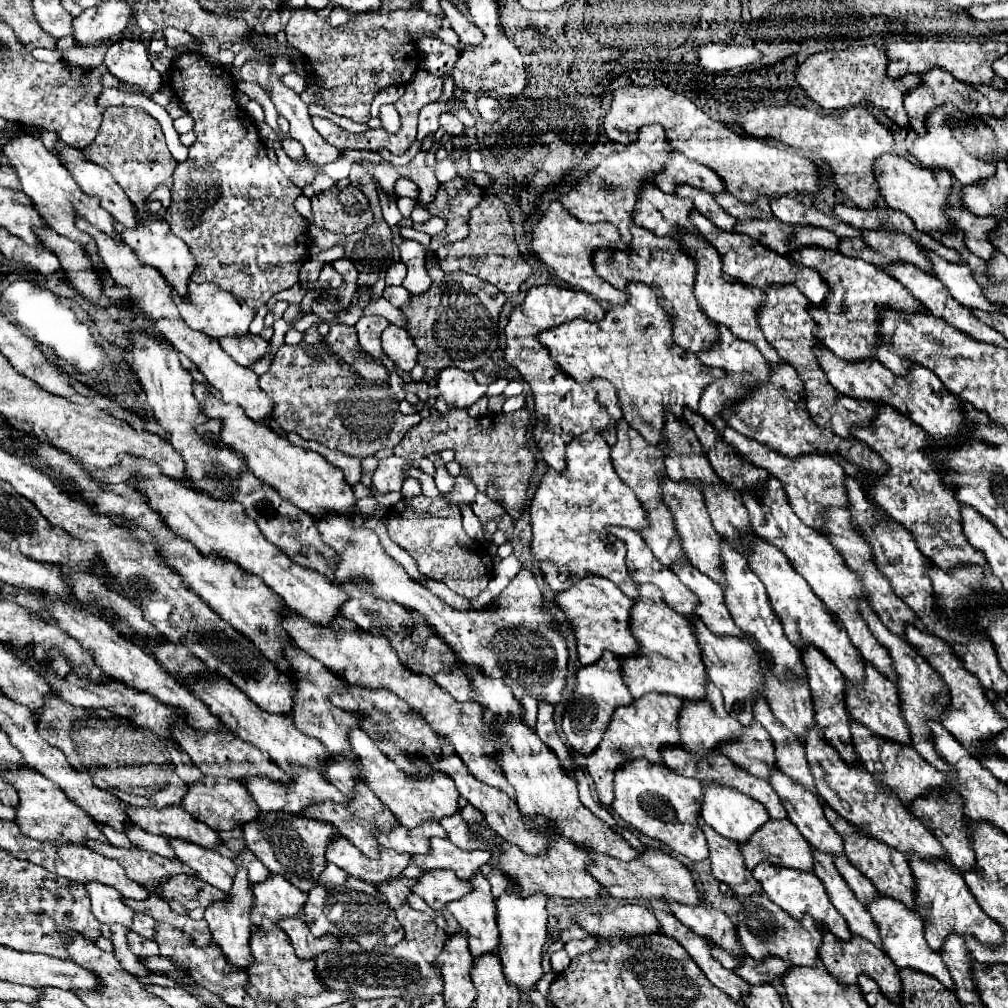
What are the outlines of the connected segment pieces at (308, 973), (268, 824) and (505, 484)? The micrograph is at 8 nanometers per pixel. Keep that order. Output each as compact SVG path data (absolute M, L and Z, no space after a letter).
M263 918L261 924L251 934L249 944L251 944L253 964L245 968L245 972L249 976L249 982L247 982L245 990L247 990L247 994L251 994L253 1000L279 1004L283 1000L293 1000L297 994L315 996L315 994L325 990L321 980L315 976L313 960L303 960L303 958L295 956L289 938L285 936L283 930L279 930L277 922Z
M287 812L261 814L259 818L245 822L241 830L247 848L269 868L269 872L285 876L291 884L295 884L303 892L309 892L315 886L315 880L327 866L325 846L327 840L331 840L331 836L337 834L335 828L331 828L331 824L325 824L323 820L313 820L313 818L287 814Z
M449 408L449 412L433 412L429 418L423 418L415 428L411 428L403 440L393 448L393 454L415 462L419 458L439 454L447 448L455 450L455 460L461 466L469 466L469 478L479 492L487 492L489 484L495 484L499 496L503 496L503 510L517 520L527 502L529 476L535 468L535 454L529 450L529 412L521 408L517 416L483 416L471 418L467 410Z

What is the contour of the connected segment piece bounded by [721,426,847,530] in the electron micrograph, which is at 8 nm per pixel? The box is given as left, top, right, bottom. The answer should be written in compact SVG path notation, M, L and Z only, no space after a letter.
M725 426L723 428L723 438L727 442L731 442L731 446L745 458L745 460L751 460L751 464L759 466L759 468L765 468L771 476L775 476L777 480L781 480L783 488L785 488L785 494L787 494L787 500L793 508L793 512L811 528L815 530L821 530L823 526L823 520L821 520L821 514L823 510L827 508L833 508L833 506L841 506L845 508L847 506L847 490L843 488L843 480L845 480L845 472L843 468L829 456L819 456L819 454L803 454L799 456L797 460L787 460L783 454L759 444L757 440L749 438L749 436L743 436L739 434L735 428L731 426Z

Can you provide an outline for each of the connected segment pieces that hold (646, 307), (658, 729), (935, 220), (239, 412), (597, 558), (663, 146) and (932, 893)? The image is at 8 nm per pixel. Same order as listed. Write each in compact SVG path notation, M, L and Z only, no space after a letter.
M627 282L625 294L627 294L627 302L611 306L605 312L603 320L597 320L597 322L589 322L589 320L563 322L555 328L539 332L539 342L549 350L549 356L575 380L587 382L593 376L607 378L617 390L619 408L621 408L625 420L629 422L629 426L633 430L637 430L651 444L659 444L665 410L673 412L679 418L681 418L681 412L685 406L697 412L699 392L703 392L703 388L707 384L711 384L711 380L723 376L723 372L719 372L719 368L711 368L711 366L701 364L693 352L687 352L673 342L671 324L667 324L667 314L657 306L655 292L651 292L651 288L647 288L647 284Z
M649 692L631 704L619 706L611 714L607 732L603 734L601 744L587 756L587 772L595 782L599 802L609 806L613 802L613 770L623 764L627 758L647 758L651 762L661 762L659 748L667 744L681 744L677 730L677 712L681 698L671 694Z
M883 154L875 160L875 182L879 186L879 194L885 200L885 204L889 208L905 212L915 222L915 228L923 232L951 228L951 224L943 216L943 210L947 206L947 196L953 186L953 178L943 168L923 168L909 162L903 156Z
M213 398L201 406L201 412L209 418L221 418L223 442L241 450L247 458L251 472L259 480L263 480L265 484L271 484L285 500L299 506L315 522L321 522L327 514L345 516L353 528L359 528L367 522L367 516L359 514L355 508L357 498L353 494L353 488L345 482L343 472L331 466L321 454L291 444L287 438L281 438L279 434L275 434L271 428L261 428L259 424L251 424L251 420L243 416L243 408L239 408L237 404L225 404Z
M583 434L567 444L567 468L563 472L547 472L529 506L531 514L531 556L541 566L545 582L551 590L563 592L577 580L597 574L615 582L615 586L631 600L639 598L637 586L631 582L625 566L625 544L611 536L607 526L625 526L641 530L647 526L645 510L629 486L621 482L609 458L609 444L601 436Z
M659 124L643 126L637 130L637 140L627 146L623 152L615 152L601 160L599 166L595 166L587 176L581 176L577 182L571 184L565 196L559 198L559 202L567 208L571 216L575 216L581 222L611 222L619 228L619 234L625 244L631 242L629 224L633 220L631 212L635 206L635 196L641 186L641 180L651 180L655 172L661 172L661 168L667 162L667 156L673 152L673 148L667 144L663 136L663 128Z
M907 854L907 858L915 878L915 910L925 922L925 940L935 952L939 952L943 940L951 932L971 934L989 946L997 946L1003 942L1003 928L979 908L959 868L955 868L951 862L947 864L947 860L921 860L921 856L913 854Z

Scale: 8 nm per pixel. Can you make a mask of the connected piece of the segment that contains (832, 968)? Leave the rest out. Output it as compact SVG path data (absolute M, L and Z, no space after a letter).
M819 924L819 930L823 934L823 944L819 948L819 956L823 958L823 964L827 966L827 970L837 978L841 980L843 984L857 984L857 976L859 974L867 974L869 978L873 978L881 992L895 1004L901 1002L901 980L899 980L899 972L895 970L895 964L891 964L891 960L887 960L887 956L883 956L883 952L871 944L869 940L865 938L859 938L859 936L851 936L849 942L841 942L837 940L823 924Z

